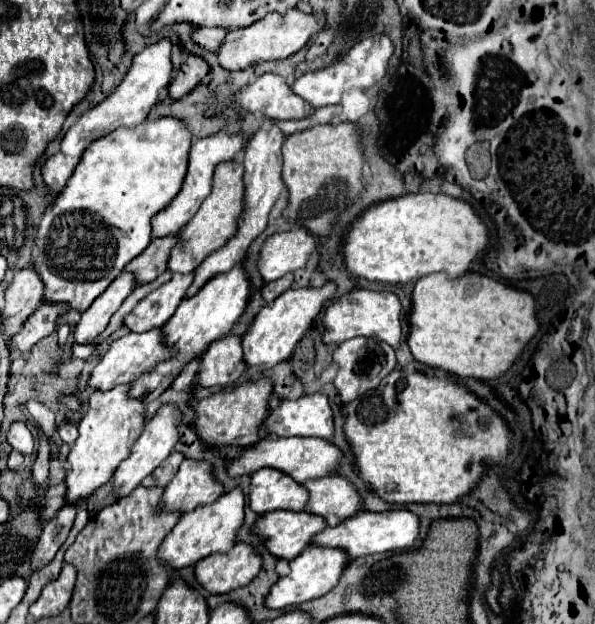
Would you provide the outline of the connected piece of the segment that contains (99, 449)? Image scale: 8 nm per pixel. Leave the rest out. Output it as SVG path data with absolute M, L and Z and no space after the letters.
M119 384L111 390L95 390L89 398L89 410L79 420L79 438L75 440L71 452L69 452L69 468L67 468L67 502L75 504L79 498L91 496L101 484L109 482L115 466L127 454L131 454L131 448L139 434L145 428L147 420L147 408L145 398L129 398L129 384Z

